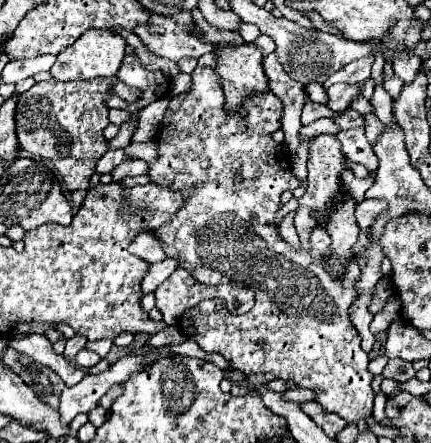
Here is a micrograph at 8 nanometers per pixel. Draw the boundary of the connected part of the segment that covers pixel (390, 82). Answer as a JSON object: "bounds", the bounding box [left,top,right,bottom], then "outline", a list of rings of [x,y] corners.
{"bounds":[384,75,404,99],"outline":[[[394,75],[392,79],[386,79],[384,81],[384,89],[388,91],[388,95],[394,99],[394,97],[398,97],[398,93],[402,93],[402,87],[404,87],[404,83],[398,79],[398,75]]]}

